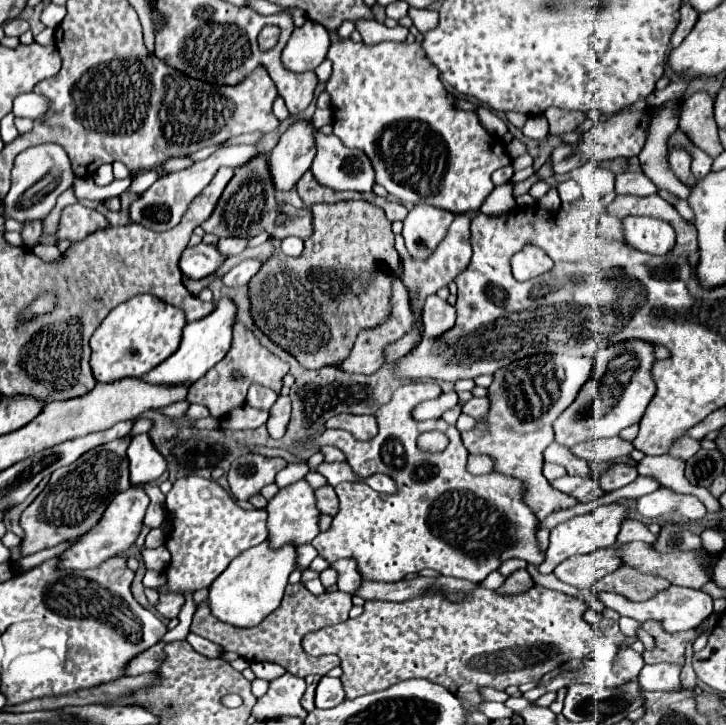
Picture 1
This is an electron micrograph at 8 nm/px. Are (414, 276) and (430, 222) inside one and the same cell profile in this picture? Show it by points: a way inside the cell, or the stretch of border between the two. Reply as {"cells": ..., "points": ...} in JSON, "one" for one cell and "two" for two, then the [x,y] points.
{"cells":"two","points":[[405,239],[405,247],[410,258],[427,260],[441,244],[441,241],[445,239],[446,232],[448,232]]}

